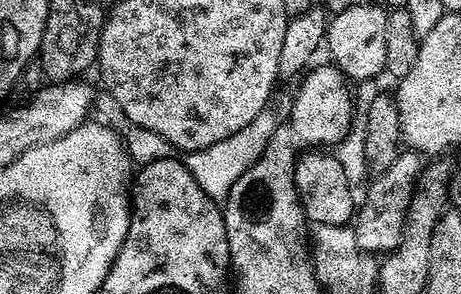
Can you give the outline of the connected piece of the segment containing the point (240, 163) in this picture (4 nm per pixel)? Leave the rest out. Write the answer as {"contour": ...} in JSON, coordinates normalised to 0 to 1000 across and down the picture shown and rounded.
{"contour":[[[590,371],[564,378],[542,418],[518,439],[518,452],[484,466],[484,480],[466,480],[466,493],[449,507],[399,517],[390,531],[393,554],[410,578],[414,602],[423,602],[432,643],[440,643],[453,677],[473,697],[486,694],[488,673],[501,656],[501,629],[510,629],[510,616],[518,616],[518,602],[527,602],[527,588],[536,588],[536,575],[562,548],[603,425],[605,401]]]}

